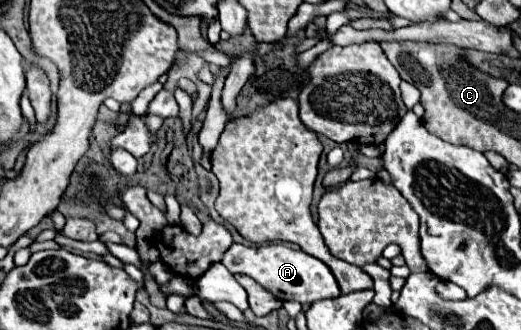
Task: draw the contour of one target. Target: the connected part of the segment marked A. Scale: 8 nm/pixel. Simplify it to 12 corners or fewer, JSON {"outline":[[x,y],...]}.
{"outline":[[231,244],[223,266],[279,300],[341,294],[321,260],[285,244]]}

